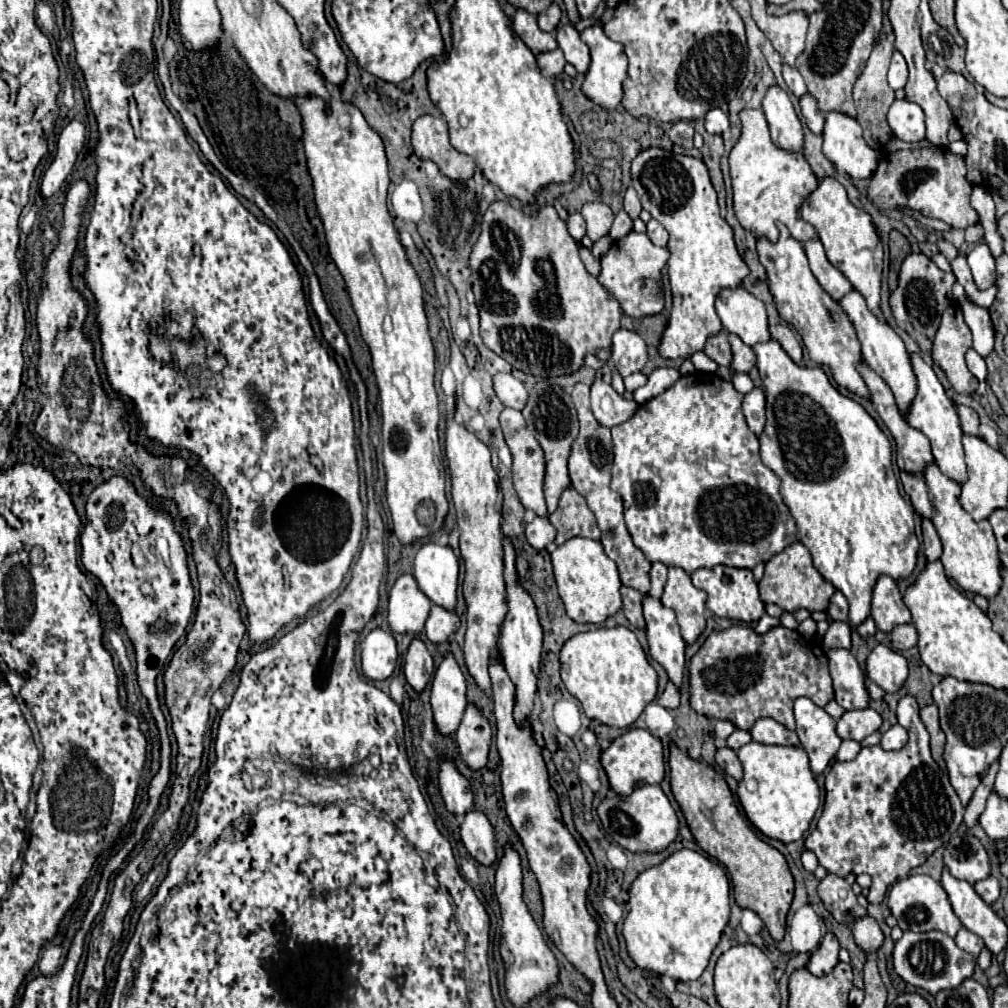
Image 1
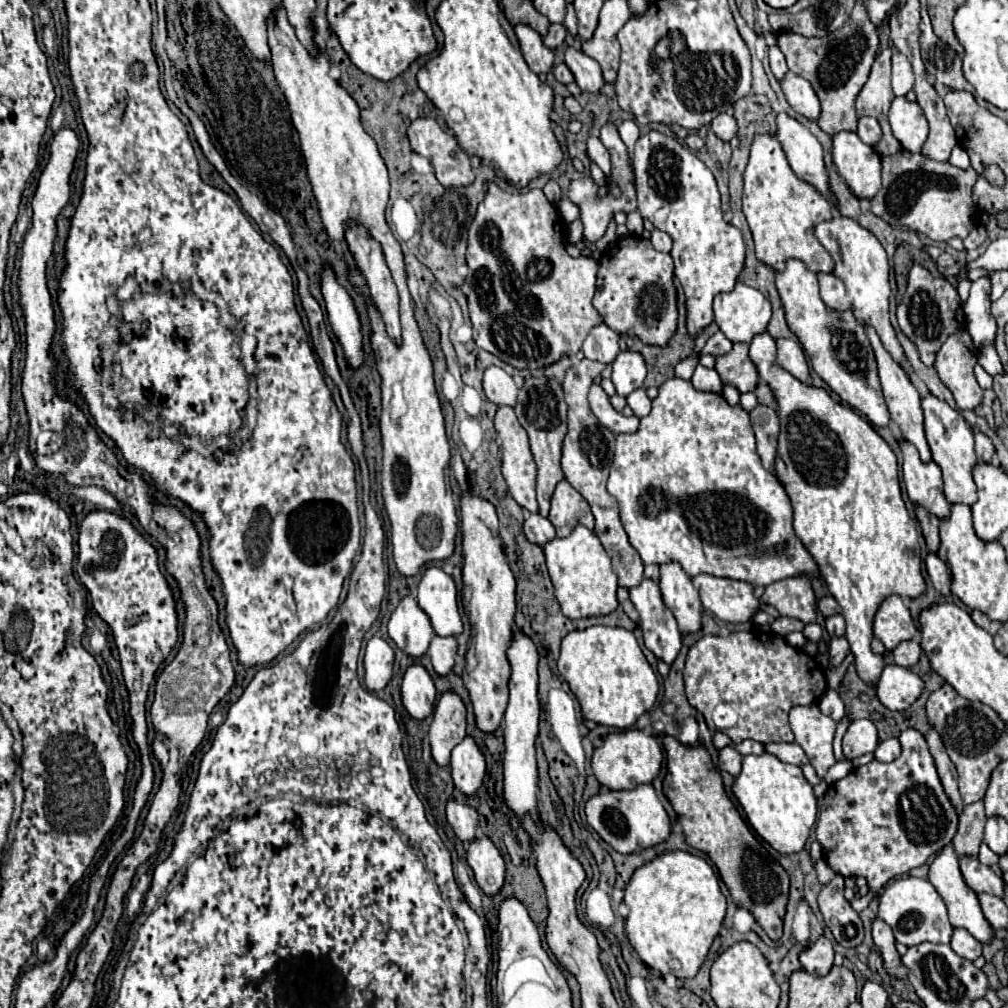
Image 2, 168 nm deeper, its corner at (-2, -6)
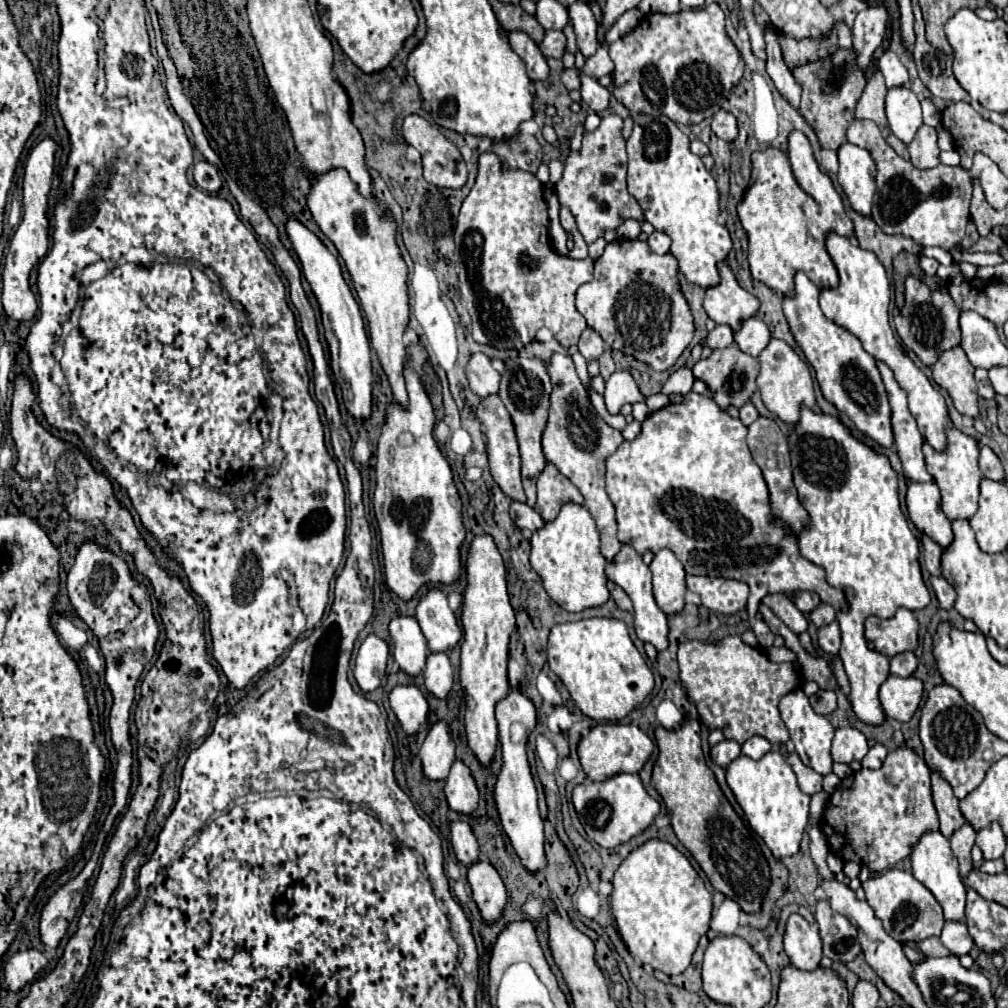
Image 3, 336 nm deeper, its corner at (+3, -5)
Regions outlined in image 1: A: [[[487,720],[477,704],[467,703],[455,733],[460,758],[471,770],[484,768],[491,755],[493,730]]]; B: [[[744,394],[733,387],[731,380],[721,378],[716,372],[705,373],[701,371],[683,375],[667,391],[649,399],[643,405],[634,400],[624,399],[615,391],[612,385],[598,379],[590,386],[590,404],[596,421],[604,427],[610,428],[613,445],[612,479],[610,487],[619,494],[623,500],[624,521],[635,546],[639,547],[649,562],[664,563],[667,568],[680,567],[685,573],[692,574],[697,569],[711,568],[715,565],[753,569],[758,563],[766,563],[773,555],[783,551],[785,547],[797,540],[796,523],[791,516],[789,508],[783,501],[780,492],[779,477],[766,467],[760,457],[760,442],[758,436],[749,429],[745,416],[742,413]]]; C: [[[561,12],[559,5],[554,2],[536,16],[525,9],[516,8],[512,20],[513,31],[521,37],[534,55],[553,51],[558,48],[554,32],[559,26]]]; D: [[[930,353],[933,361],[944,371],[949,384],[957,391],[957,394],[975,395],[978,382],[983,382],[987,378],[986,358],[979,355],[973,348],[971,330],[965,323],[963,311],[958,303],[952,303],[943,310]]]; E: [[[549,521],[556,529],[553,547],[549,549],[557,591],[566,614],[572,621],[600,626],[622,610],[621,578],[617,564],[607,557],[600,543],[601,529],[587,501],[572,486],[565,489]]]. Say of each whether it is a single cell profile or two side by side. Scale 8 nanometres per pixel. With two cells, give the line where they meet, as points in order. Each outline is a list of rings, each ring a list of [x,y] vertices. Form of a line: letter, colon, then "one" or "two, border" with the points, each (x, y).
A: one
B: two, border (639, 406), (624, 421), (610, 428)
C: two, border (536, 16), (535, 19), (541, 28), (553, 32)
D: two, border (972, 346), (965, 354), (965, 363), (968, 370), (978, 381)
E: two, border (599, 541), (585, 536), (573, 536), (560, 545), (553, 546)

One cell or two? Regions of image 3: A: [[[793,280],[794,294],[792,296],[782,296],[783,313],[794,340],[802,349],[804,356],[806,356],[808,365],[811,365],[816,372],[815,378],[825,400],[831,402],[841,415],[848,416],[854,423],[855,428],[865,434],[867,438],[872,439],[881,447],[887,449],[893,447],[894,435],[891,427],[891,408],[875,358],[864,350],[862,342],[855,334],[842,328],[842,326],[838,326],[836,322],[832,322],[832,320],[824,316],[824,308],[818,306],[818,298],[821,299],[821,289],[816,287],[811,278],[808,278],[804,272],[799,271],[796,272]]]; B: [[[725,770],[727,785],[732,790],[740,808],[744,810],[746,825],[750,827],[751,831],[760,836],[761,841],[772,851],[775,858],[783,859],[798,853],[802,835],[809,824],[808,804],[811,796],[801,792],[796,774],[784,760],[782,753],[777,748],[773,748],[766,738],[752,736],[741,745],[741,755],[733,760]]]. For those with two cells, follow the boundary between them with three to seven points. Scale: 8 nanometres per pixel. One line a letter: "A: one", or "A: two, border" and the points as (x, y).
A: one
B: two, border (774, 748), (758, 759), (753, 759), (744, 753), (741, 754)

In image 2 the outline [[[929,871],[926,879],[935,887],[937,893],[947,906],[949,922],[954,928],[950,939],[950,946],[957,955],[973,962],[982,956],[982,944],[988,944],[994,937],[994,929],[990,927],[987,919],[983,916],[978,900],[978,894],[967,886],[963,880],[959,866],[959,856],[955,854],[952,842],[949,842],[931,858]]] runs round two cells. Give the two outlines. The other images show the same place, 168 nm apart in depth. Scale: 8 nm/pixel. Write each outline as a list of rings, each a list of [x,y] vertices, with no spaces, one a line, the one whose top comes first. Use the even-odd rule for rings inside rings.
[[[952,842],[946,844],[931,860],[926,879],[935,887],[937,893],[939,893],[939,896],[945,902],[951,926],[953,928],[967,929],[981,944],[991,942],[994,937],[994,929],[990,927],[987,919],[983,916],[978,894],[975,894],[963,880],[963,874],[961,874],[959,866],[959,856],[955,854]]]
[[[954,928],[950,946],[957,955],[973,962],[982,956],[982,944],[967,929]]]

